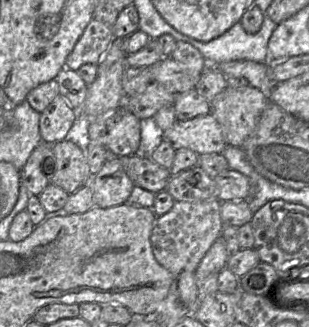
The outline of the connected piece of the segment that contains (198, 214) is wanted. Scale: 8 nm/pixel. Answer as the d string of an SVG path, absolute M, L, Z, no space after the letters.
M219 199L175 201L169 212L157 217L151 234L153 254L175 277L183 271L195 272L212 244L221 236L223 221L220 206Z

